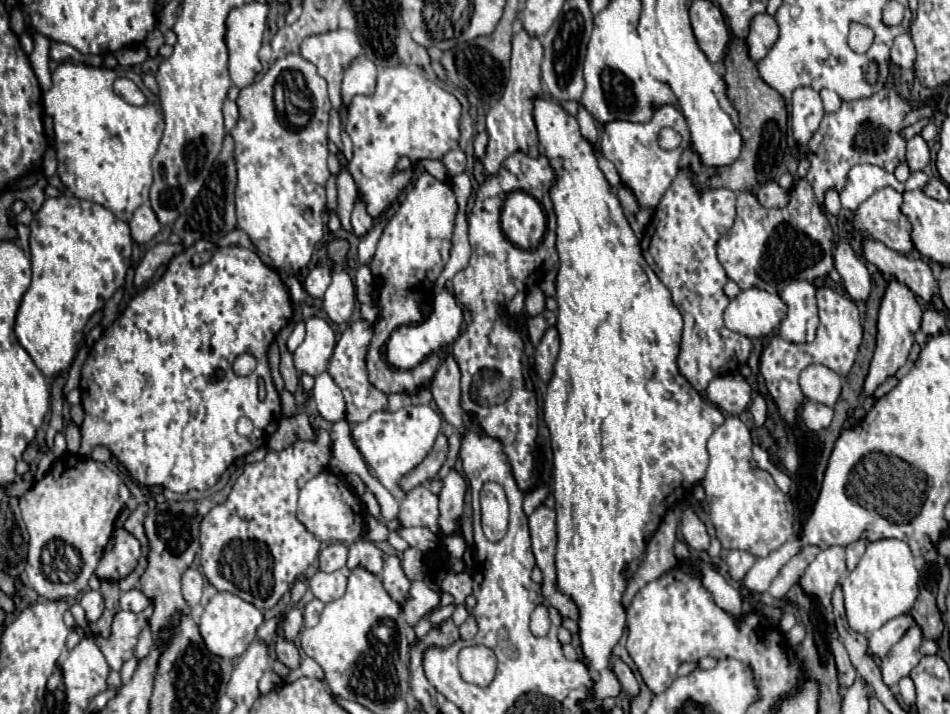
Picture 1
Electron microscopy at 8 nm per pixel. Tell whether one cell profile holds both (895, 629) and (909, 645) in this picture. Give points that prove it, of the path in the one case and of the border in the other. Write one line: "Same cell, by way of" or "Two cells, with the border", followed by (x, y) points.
Two cells, with the border (880, 658), (885, 657), (889, 649), (894, 647), (901, 640), (901, 637), (915, 624)

